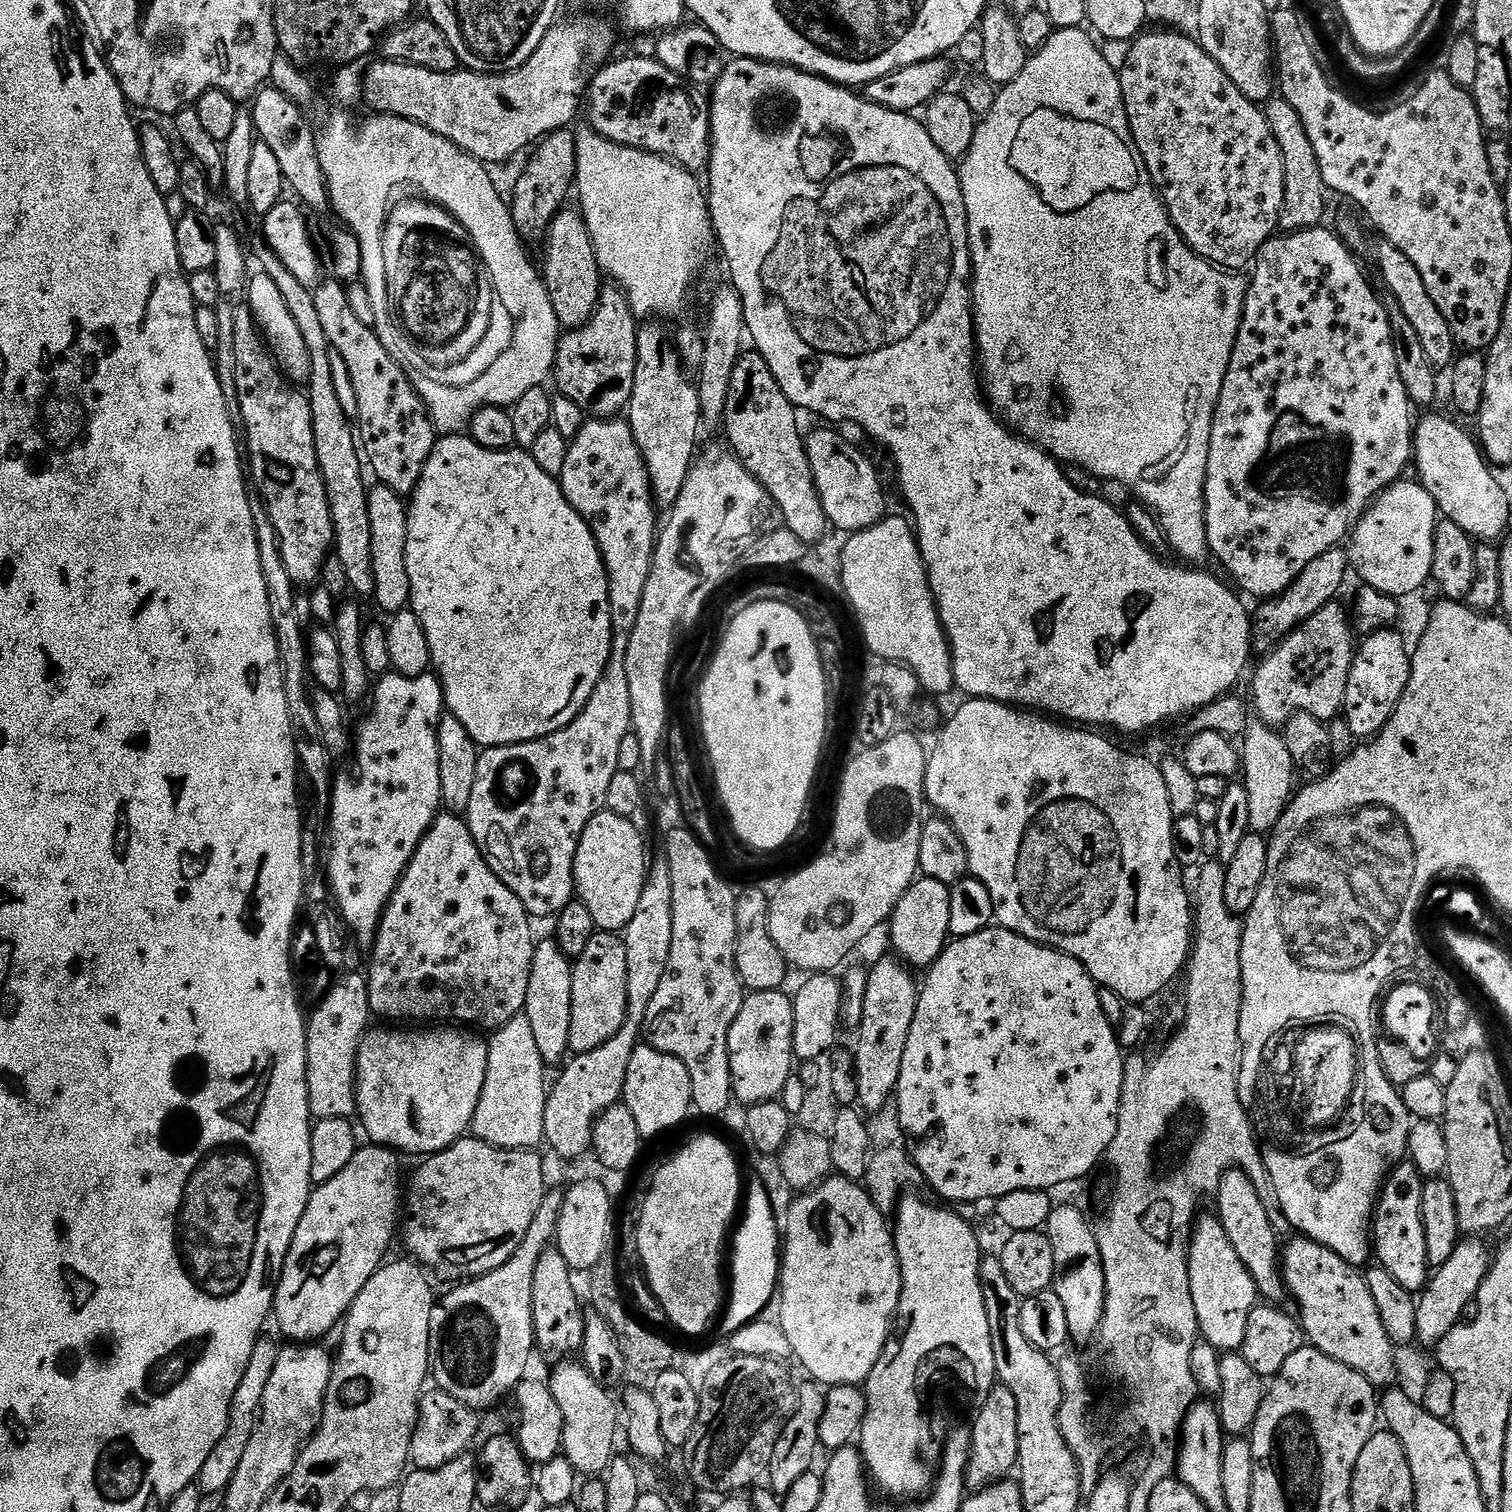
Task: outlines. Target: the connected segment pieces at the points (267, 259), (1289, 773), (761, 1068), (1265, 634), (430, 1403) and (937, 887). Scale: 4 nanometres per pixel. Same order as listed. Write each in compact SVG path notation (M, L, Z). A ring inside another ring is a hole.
M256 236L250 252L258 260L263 275L277 283L298 330L305 339L306 350L310 353L311 378L308 380L306 395L311 404L311 424L314 430L315 453L318 454L320 473L326 486L327 501L330 503L331 521L334 522L335 542L334 558L345 567L349 589L367 599L373 597L374 566L373 547L371 545L371 525L368 502L368 485L364 482L364 460L358 438L351 420L338 399L334 387L334 374L330 365L330 346L326 332L319 321L318 308L314 306L314 294L311 289L302 286L298 278L286 269L282 260L274 254L262 236Z
M1253 719L1242 735L1242 783L1250 797L1250 829L1261 834L1270 834L1278 826L1282 814L1288 808L1288 801L1294 795L1292 783L1298 777L1294 758L1286 750L1283 735L1275 728Z
M787 991L748 992L742 1010L730 1026L730 1074L732 1095L741 1106L775 1100L786 1086L786 1078L794 1074L794 1006Z
M1337 546L1318 554L1302 574L1281 596L1274 596L1263 601L1264 604L1252 616L1252 647L1257 653L1267 654L1276 645L1281 644L1299 624L1307 622L1311 616L1318 614L1322 606L1333 603L1340 592L1340 587L1350 576L1350 552L1347 547Z
M428 1390L421 1395L420 1413L410 1446L410 1464L416 1470L434 1470L454 1462L465 1455L480 1432L480 1420L473 1409L466 1407L458 1398L439 1390Z
M918 878L902 894L896 909L892 911L890 929L892 928L892 948L891 951L903 963L913 969L927 970L931 968L938 957L944 953L950 937L950 894L952 893L949 885L933 880Z

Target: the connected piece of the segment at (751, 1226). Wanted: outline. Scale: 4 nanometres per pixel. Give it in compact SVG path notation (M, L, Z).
M760 1180L747 1181L746 1199L742 1204L742 1216L744 1212L744 1221L735 1229L734 1235L730 1240L730 1252L732 1248L732 1301L727 1301L726 1311L723 1313L722 1319L719 1321L720 1328L724 1334L731 1334L739 1330L742 1326L746 1326L752 1320L757 1319L761 1315L760 1312L768 1303L773 1303L774 1297L778 1292L778 1281L780 1278L780 1266L782 1263L782 1236L778 1231L778 1216L776 1220L776 1212L772 1209L772 1204L768 1201L768 1188Z

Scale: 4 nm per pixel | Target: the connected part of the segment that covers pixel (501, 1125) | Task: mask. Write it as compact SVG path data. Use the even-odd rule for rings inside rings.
M518 1015L491 1033L482 1098L472 1119L471 1135L495 1148L536 1150L545 1143L544 1115L549 1089L544 1088L546 1065L534 1042L526 1015Z

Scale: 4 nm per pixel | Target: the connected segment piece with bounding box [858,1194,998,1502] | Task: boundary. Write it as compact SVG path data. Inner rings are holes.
M905 1194L894 1213L894 1239L902 1274L902 1294L886 1346L866 1381L868 1409L864 1425L860 1427L858 1451L864 1457L867 1475L877 1489L880 1487L886 1495L897 1496L903 1502L912 1502L933 1491L932 1483L936 1480L936 1471L944 1456L944 1439L948 1436L948 1420L936 1416L935 1406L928 1404L932 1396L927 1388L943 1380L956 1380L958 1395L983 1398L998 1381L990 1318L986 1318L986 1302L982 1302L982 1251L975 1230L958 1213L939 1208L920 1196Z

